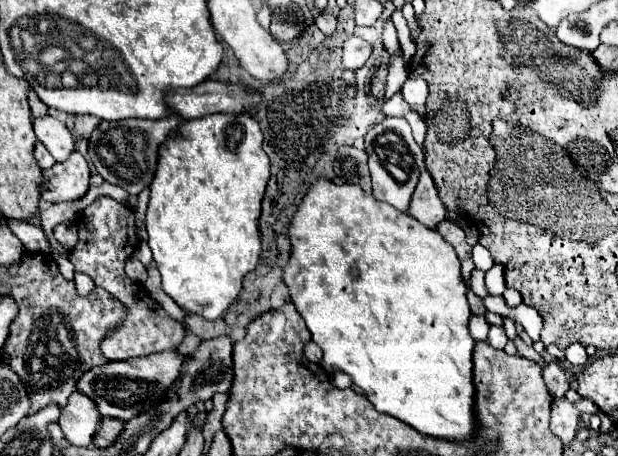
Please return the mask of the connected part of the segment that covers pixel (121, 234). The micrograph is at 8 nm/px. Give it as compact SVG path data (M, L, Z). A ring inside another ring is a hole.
M99 196L85 208L85 214L79 218L79 242L69 256L75 270L85 272L97 286L105 288L113 298L121 300L129 308L129 318L123 322L123 326L111 332L101 342L101 350L109 360L129 360L161 350L173 350L185 338L185 328L181 326L181 322L169 318L165 310L149 296L145 286L133 282L125 274L125 260L135 252L137 244L139 240L135 234L133 210L109 196Z

